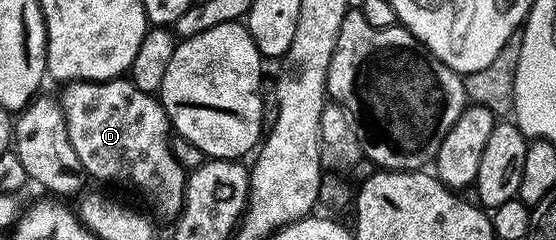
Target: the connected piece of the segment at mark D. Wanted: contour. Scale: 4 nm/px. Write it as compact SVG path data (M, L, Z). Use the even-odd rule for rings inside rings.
M123 79L113 80L108 82L72 82L67 85L68 88L62 95L62 107L64 109L64 117L68 120L68 137L70 142L74 146L74 150L78 154L80 159L80 167L85 173L88 172L96 180L109 180L112 184L133 184L146 199L152 200L152 208L161 216L164 220L170 220L170 222L177 221L182 211L182 203L184 202L184 191L187 188L188 179L186 177L186 171L182 165L176 161L176 156L172 153L172 148L168 145L168 128L170 132L170 121L168 113L161 101L156 96L148 96L145 92L139 92L133 84L125 82ZM111 100L124 100L124 104L120 104L117 108L112 108Z

